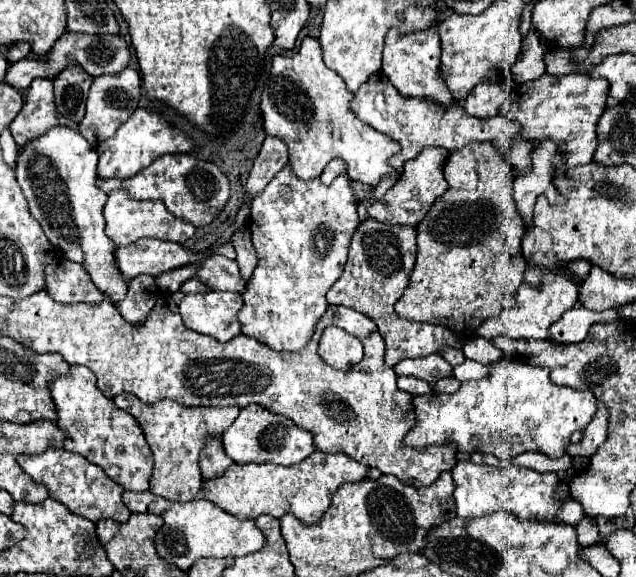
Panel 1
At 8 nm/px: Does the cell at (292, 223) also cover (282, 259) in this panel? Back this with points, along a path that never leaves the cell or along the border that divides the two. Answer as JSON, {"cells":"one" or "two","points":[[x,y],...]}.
{"cells":"one","points":[[283,241]]}

